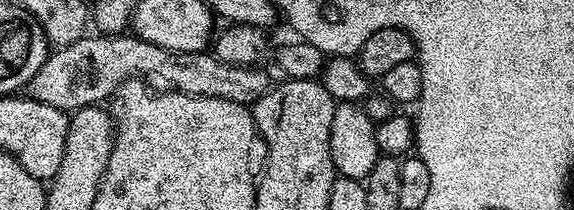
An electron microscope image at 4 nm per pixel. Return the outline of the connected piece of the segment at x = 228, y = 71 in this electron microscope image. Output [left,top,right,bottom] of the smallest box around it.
[25,34,272,114]

